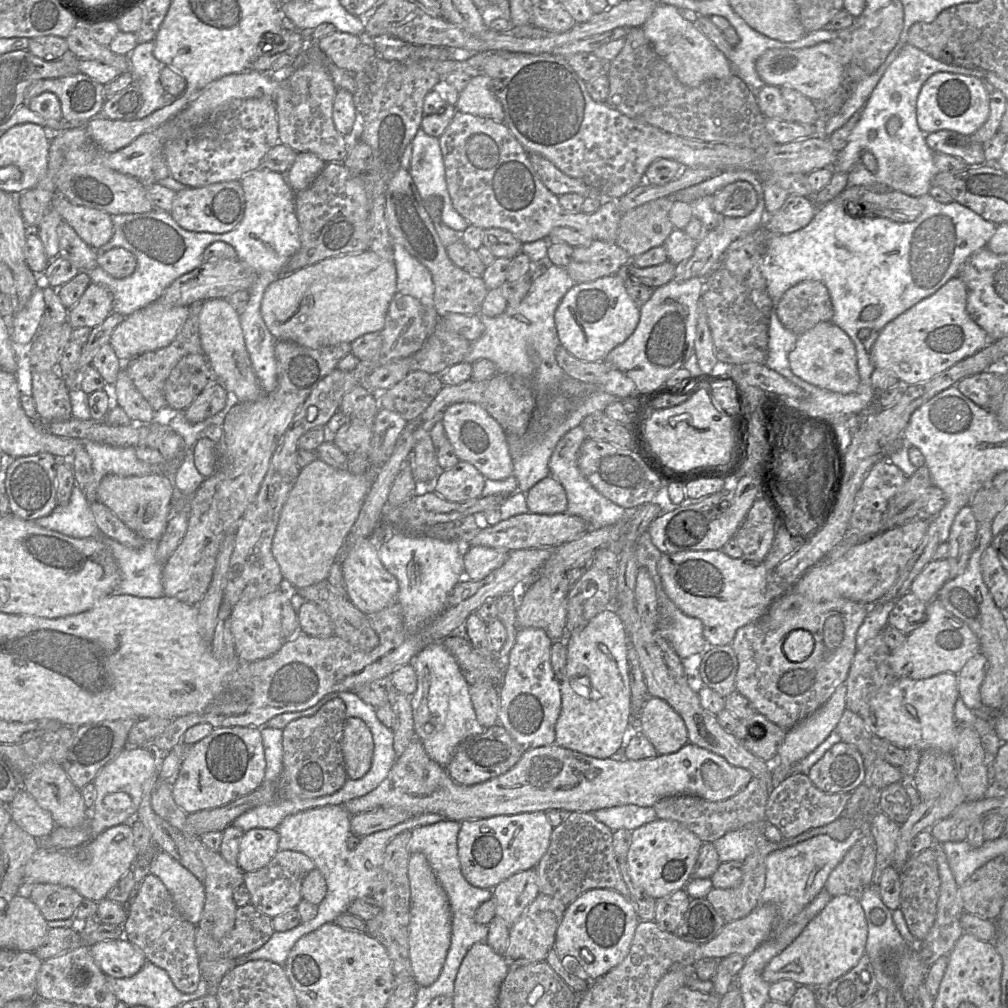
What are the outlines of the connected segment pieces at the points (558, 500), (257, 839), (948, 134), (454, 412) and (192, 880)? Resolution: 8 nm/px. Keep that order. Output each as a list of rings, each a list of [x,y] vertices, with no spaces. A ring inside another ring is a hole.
[[[547,476],[526,492],[526,504],[531,513],[555,515],[566,512],[568,501],[562,484]]]
[[[253,828],[245,832],[239,843],[237,865],[241,870],[252,872],[266,866],[279,850],[279,834],[276,829]]]
[[[938,130],[926,134],[925,140],[934,153],[959,157],[968,166],[987,163],[983,144],[972,140],[971,135],[962,135],[953,130]]]
[[[471,402],[453,404],[445,410],[441,422],[460,461],[471,463],[490,480],[504,480],[513,474],[514,465],[506,434],[482,406]]]
[[[159,850],[154,856],[149,873],[162,881],[181,915],[188,922],[197,925],[205,903],[203,883],[162,850]]]

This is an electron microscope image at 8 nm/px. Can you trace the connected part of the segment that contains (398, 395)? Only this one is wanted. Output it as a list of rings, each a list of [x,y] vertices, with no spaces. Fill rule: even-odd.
[[[411,371],[388,389],[395,410],[408,422],[416,420],[431,404],[443,384],[438,375]]]

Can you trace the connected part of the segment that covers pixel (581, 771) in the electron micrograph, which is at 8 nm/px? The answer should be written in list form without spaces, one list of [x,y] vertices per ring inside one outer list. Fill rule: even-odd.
[[[414,737],[403,754],[397,757],[387,777],[374,790],[349,800],[343,806],[351,816],[377,808],[397,807],[412,815],[440,814],[445,820],[462,822],[551,809],[592,813],[629,804],[652,807],[661,798],[675,794],[722,801],[745,788],[752,778],[749,770],[733,766],[724,757],[689,742],[671,754],[622,761],[593,758],[554,743],[526,750],[513,768],[498,777],[464,786],[456,783],[445,767],[433,761],[422,742]],[[708,761],[715,763],[724,774],[726,786],[720,790],[711,790],[706,786],[702,767]]]

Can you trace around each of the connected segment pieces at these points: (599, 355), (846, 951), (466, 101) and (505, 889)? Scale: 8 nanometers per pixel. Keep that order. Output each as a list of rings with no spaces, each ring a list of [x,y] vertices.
[[[617,275],[574,285],[562,298],[555,311],[555,324],[561,345],[576,358],[598,362],[615,347],[626,341],[640,320],[640,308]]]
[[[846,894],[833,896],[801,934],[769,961],[762,978],[769,984],[788,979],[813,989],[826,985],[858,963],[865,953],[867,936],[868,925],[859,900]]]
[[[487,75],[470,79],[459,93],[455,108],[458,112],[489,118],[497,123],[504,123],[505,120],[502,104],[490,90],[490,79]]]
[[[535,868],[510,876],[492,889],[496,917],[512,926],[539,893]]]

